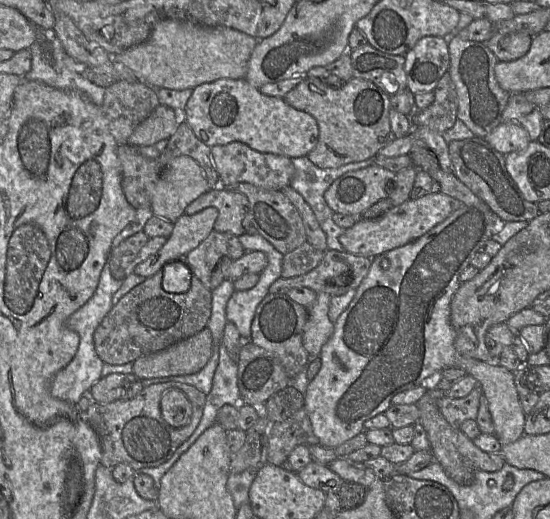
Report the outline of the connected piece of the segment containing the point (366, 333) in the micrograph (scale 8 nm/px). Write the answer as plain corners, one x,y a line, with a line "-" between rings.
481,201
480,205
481,208
462,205
443,222
433,227
418,239
371,258
372,263
369,272
355,290
354,298
349,306
339,316
336,323
334,323
334,332
319,354
319,359
321,361
320,370
309,382
306,392
304,393
305,402
303,409
311,421
313,433
318,438
319,445
335,449
346,441
364,432
364,423
379,414
384,414
392,405
391,401
395,395
420,386
425,386
427,388
427,383
446,368
463,369
467,375
476,379
478,387
481,389
482,395
485,398
490,411
494,425
494,435
503,446
515,442
524,435
525,413
522,409
519,394
514,383
514,373
499,365
491,366
483,361
466,357
460,354
455,348
456,332
450,320
450,304
452,297
461,285
459,278
460,274
470,266
471,260
476,254
480,253
482,246
490,240
493,235
499,232
502,225
505,223
495,213
493,213
483,201

